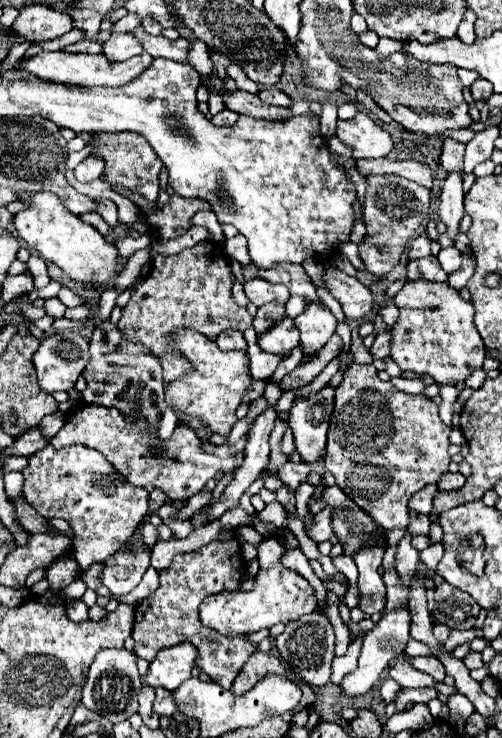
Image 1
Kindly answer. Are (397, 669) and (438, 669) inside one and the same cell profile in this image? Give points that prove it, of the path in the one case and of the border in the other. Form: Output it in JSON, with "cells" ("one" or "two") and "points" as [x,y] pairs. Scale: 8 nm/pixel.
{"cells":"two","points":[[409,657],[410,664],[412,664],[412,666],[417,671],[425,672],[427,675],[430,675],[434,680],[437,680],[437,683]]}

